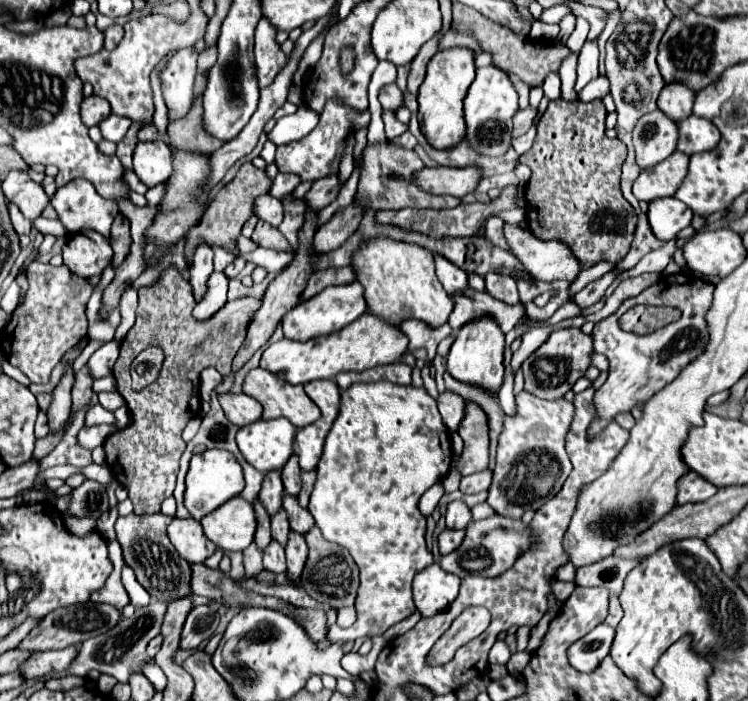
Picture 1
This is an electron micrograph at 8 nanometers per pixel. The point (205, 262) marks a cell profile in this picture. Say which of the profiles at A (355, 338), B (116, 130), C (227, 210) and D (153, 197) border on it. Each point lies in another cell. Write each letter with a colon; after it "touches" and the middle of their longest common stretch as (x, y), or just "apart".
A: apart
B: apart
C: touches (197, 245)
D: apart

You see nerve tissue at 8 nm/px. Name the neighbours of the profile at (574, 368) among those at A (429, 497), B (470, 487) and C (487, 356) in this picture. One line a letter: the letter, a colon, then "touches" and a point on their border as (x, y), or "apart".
A: apart
B: apart
C: apart

